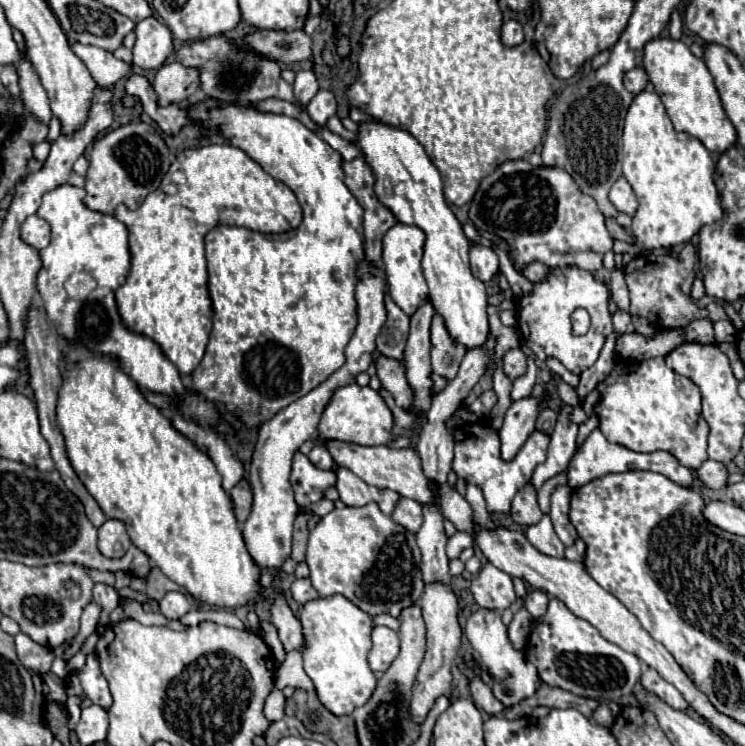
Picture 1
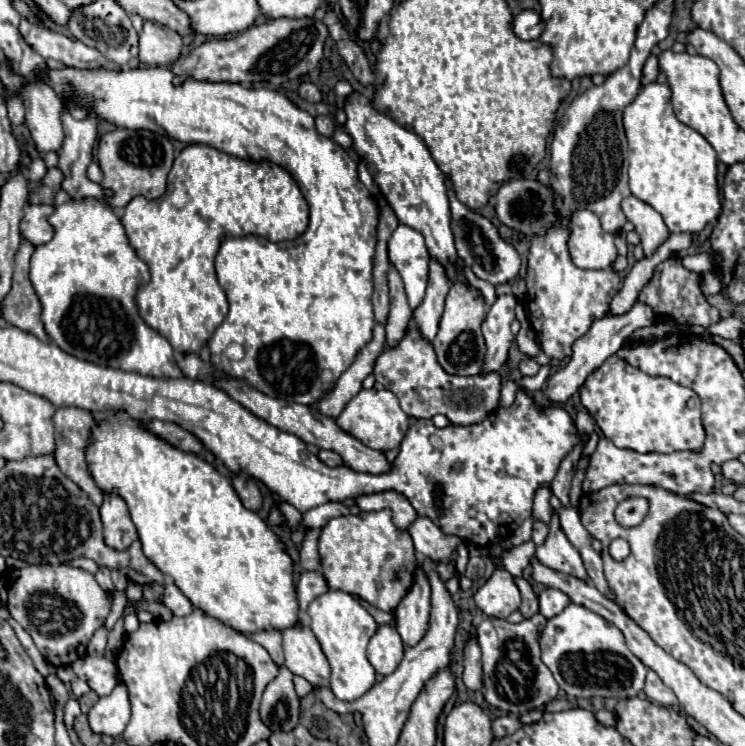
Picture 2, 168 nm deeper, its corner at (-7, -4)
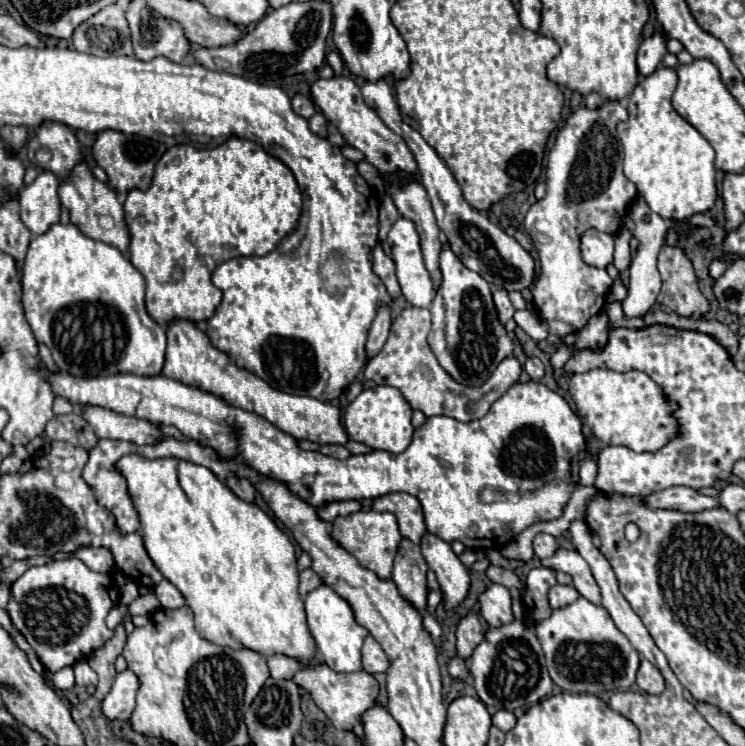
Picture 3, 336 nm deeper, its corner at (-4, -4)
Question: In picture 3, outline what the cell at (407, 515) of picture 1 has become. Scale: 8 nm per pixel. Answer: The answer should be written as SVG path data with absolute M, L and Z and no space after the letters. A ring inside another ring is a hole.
M433 534L423 536L421 552L429 568L437 574L445 610L455 610L467 596L469 570L461 564L451 546Z

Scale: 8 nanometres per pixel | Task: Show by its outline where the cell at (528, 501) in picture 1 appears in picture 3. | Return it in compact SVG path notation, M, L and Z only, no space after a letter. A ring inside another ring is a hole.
M537 534L535 536L535 540L533 540L533 550L535 550L535 556L537 558L549 558L549 556L553 556L553 552L557 552L557 548L559 548L559 540L557 538L553 538L551 534Z

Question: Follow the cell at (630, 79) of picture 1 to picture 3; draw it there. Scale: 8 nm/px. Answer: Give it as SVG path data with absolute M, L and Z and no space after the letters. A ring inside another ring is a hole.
M655 32L653 36L643 38L639 52L637 52L637 70L641 76L649 76L651 72L655 72L661 66L663 56L667 54L665 42L667 38L661 32Z

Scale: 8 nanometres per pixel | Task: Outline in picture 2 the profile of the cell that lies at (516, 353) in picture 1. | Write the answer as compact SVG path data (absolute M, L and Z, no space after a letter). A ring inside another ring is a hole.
M524 358L524 360L520 360L518 370L520 370L522 376L534 376L534 374L538 374L540 366L538 366L538 362L534 358Z

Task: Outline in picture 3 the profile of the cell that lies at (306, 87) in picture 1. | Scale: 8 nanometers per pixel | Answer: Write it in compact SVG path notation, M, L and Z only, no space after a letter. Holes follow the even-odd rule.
M297 94L297 96L293 98L293 110L295 110L299 116L305 116L307 120L315 114L315 106L313 106L311 98L309 98L309 96L303 96L303 94Z

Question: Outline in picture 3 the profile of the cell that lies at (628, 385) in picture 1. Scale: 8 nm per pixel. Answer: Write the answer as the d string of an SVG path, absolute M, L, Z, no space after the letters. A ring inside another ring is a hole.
M595 368L585 374L573 374L569 380L569 394L579 416L605 446L627 446L635 452L655 452L679 430L677 420L673 418L677 404L667 400L663 390L645 372L631 370L621 374Z

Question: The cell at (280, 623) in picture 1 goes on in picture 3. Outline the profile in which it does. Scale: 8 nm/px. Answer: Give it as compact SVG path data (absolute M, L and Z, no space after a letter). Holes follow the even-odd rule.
M321 664L319 668L305 668L299 670L293 678L299 686L303 686L315 704L327 714L327 718L333 722L335 728L341 730L353 730L355 724L361 722L361 716L375 706L377 696L379 696L379 682L365 670L361 672L349 672L349 674L339 674Z

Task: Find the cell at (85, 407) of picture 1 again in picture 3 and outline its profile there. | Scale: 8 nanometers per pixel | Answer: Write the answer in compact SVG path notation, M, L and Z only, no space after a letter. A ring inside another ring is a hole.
M127 454L117 462L117 470L127 478L129 492L139 510L145 548L159 572L181 588L187 606L195 614L195 628L201 638L233 650L249 648L265 658L273 654L305 662L315 658L315 640L307 628L299 596L295 548L289 536L257 504L237 500L209 468L177 458L147 460Z

